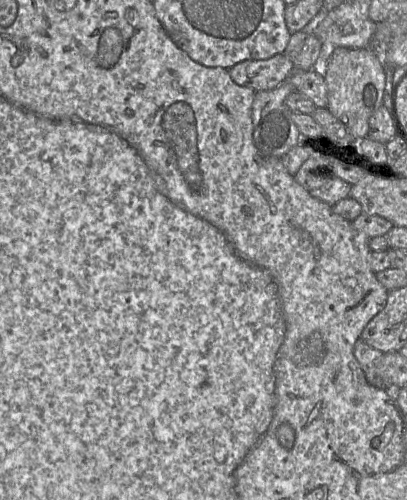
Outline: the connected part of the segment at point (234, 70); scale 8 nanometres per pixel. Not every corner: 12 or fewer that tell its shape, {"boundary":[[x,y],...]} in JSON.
{"boundary":[[283,53],[229,69],[255,92],[278,87],[293,71]]}

